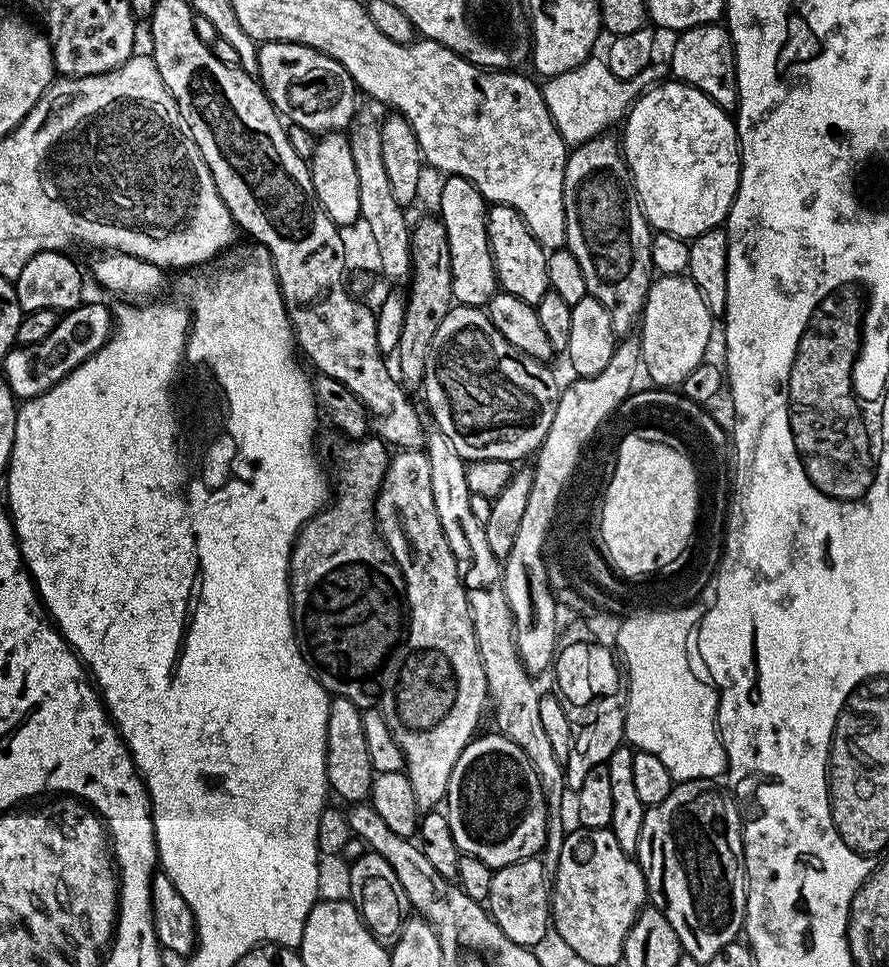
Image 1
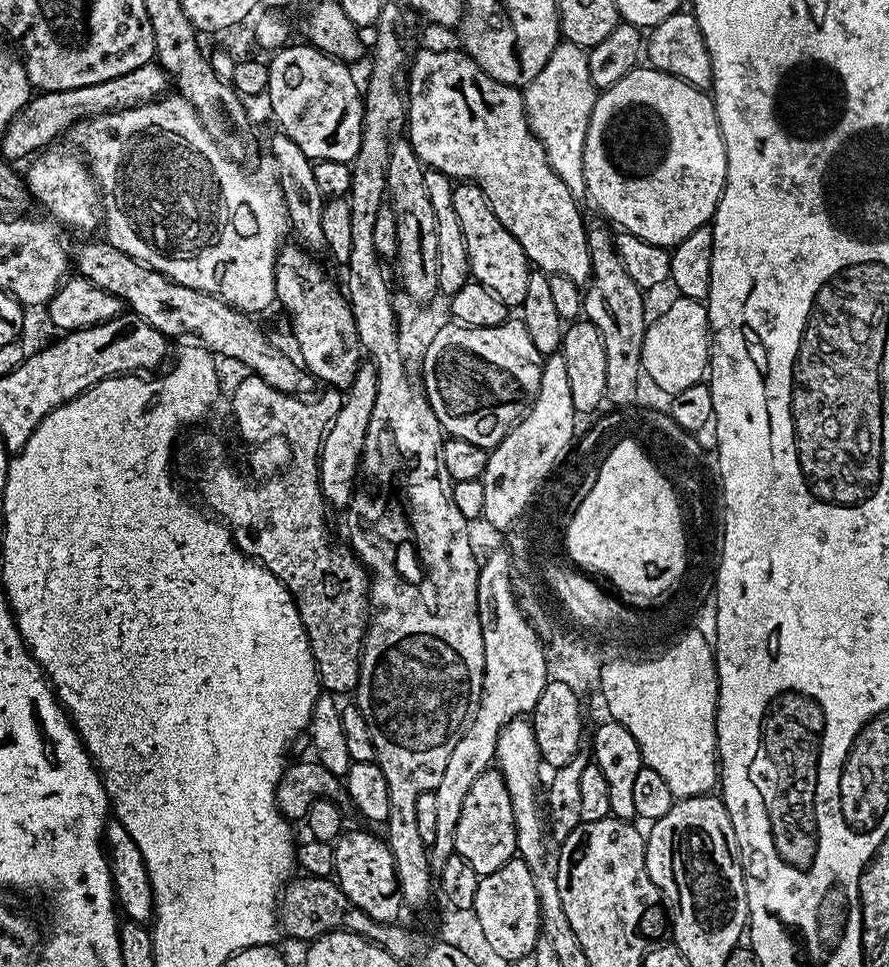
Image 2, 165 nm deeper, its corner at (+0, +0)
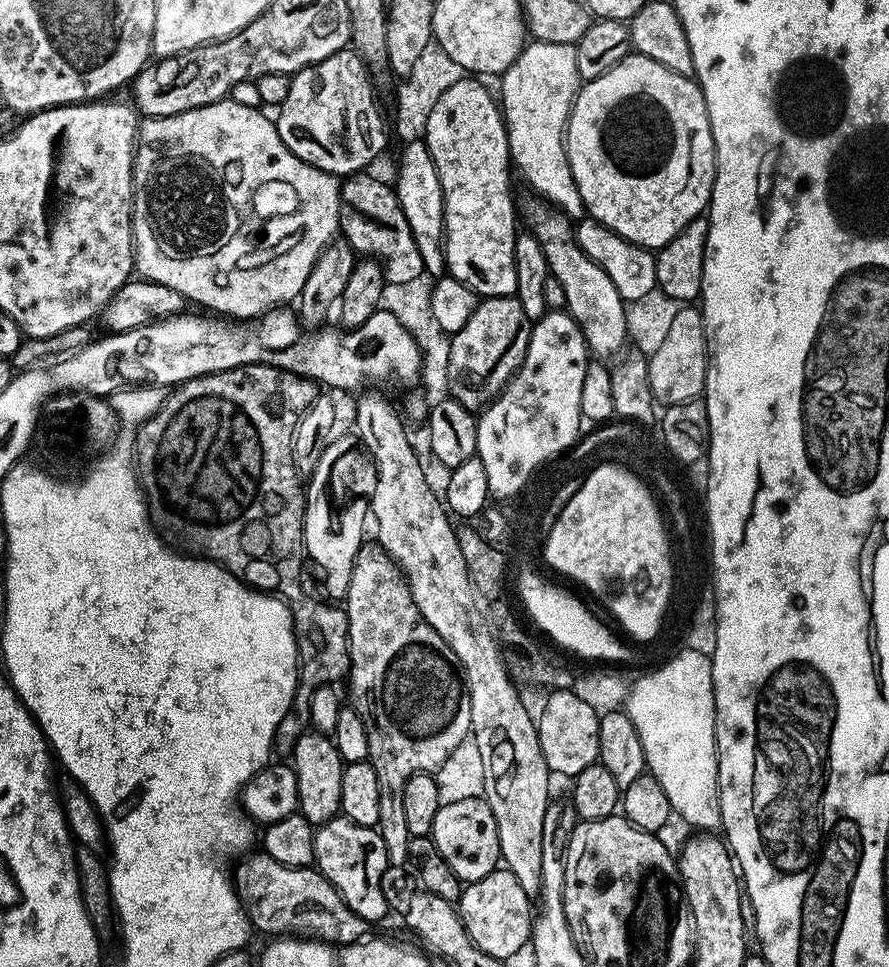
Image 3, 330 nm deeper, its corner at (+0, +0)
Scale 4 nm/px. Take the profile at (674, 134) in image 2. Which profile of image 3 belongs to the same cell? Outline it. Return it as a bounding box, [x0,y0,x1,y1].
[564,54,716,250]

